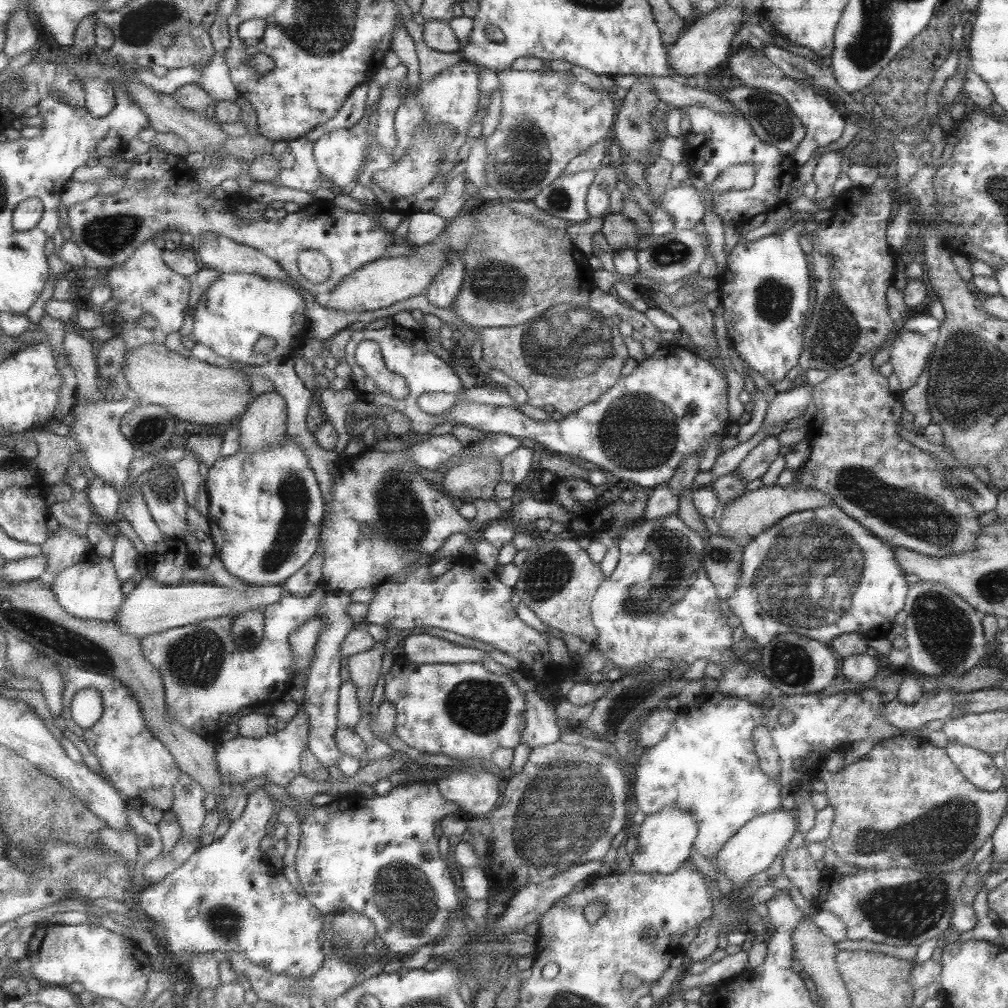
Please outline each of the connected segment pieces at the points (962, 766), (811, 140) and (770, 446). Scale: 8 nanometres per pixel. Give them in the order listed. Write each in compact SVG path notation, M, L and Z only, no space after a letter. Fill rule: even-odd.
M949 743L945 750L950 761L976 788L984 791L1002 788L1005 775L996 768L993 758L988 754L959 743Z
M743 47L735 50L728 57L728 68L734 74L737 85L770 91L785 98L790 109L802 121L802 125L806 129L805 137L798 143L796 150L791 153L796 166L802 166L811 158L815 150L836 142L842 136L845 126L844 116L838 113L838 110L835 110L827 96L802 80L797 81L790 78L780 68L776 67L762 51L753 48L748 50Z
M770 436L766 440L759 442L746 458L736 467L736 474L744 482L752 482L768 470L768 467L780 456L780 442L778 436Z

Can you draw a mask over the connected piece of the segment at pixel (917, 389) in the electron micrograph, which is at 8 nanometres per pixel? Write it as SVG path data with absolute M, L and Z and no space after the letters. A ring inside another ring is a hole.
M930 358L926 363L924 373L920 373L914 386L902 391L898 398L903 402L904 408L914 415L914 427L922 432L930 423L930 409L928 406L928 380L930 380Z

